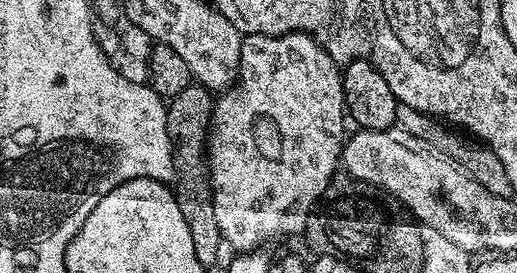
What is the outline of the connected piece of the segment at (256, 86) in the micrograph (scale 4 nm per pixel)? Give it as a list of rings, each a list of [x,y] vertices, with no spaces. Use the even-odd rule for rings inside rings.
[[[290,32],[288,36],[266,36],[253,34],[243,36],[241,46],[241,62],[239,63],[238,81],[222,93],[223,96],[214,101],[211,109],[211,130],[207,138],[207,170],[211,178],[211,197],[213,198],[213,214],[217,218],[217,226],[223,239],[236,253],[246,254],[267,246],[274,236],[295,236],[304,231],[307,218],[322,197],[323,191],[331,184],[331,179],[337,175],[341,164],[341,153],[345,143],[343,132],[343,116],[345,120],[345,105],[343,102],[343,78],[340,65],[325,54],[325,50],[311,36],[303,32]]]

